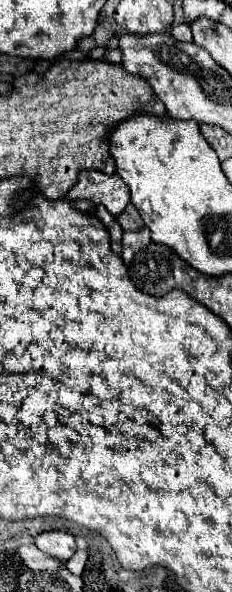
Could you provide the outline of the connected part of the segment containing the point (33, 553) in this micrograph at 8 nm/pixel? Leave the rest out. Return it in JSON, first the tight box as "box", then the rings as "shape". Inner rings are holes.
{"box":[18,545,64,571],"shape":[[[22,545],[20,549],[18,549],[18,553],[20,553],[20,557],[24,559],[24,563],[26,563],[26,567],[30,567],[32,571],[56,571],[56,569],[60,569],[60,567],[64,567],[64,563],[62,561],[56,561],[54,557],[48,557],[46,553],[42,553],[36,545]]]}

